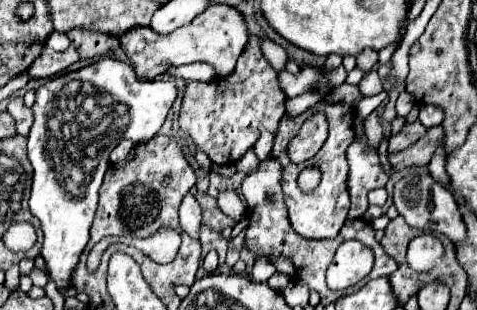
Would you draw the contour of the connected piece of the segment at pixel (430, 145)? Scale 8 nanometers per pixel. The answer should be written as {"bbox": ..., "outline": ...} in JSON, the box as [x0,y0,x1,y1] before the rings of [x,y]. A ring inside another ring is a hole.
{"bbox":[388,127,444,171],"outline":[[[430,127],[428,133],[416,141],[414,145],[410,145],[408,149],[404,149],[402,153],[388,153],[388,163],[392,167],[392,171],[402,171],[406,167],[424,167],[428,165],[428,161],[432,159],[438,143],[444,141],[444,131],[442,127]]]}

